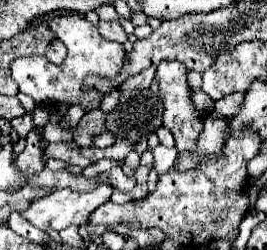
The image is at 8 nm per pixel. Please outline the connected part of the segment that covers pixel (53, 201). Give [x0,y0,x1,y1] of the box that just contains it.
[21,185,113,231]

